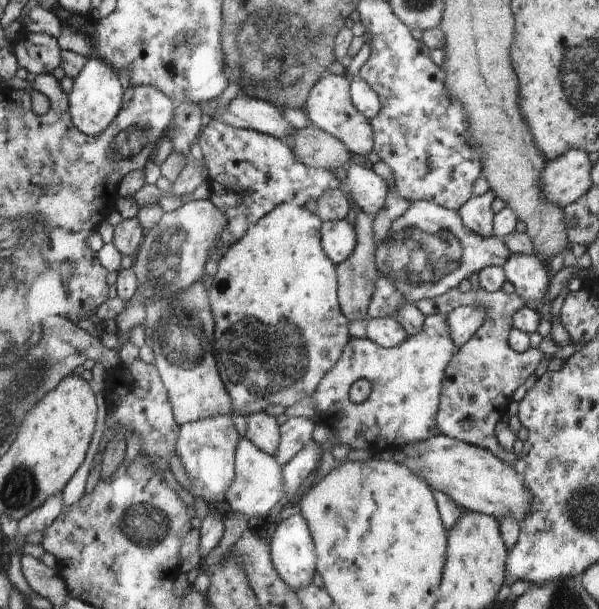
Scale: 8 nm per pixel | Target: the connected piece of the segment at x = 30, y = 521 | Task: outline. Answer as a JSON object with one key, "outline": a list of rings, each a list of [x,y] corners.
{"outline":[[[56,493],[50,500],[46,501],[40,509],[25,516],[19,523],[18,535],[27,536],[32,532],[45,532],[45,530],[56,522],[57,517],[66,508],[64,504],[64,493]]]}

